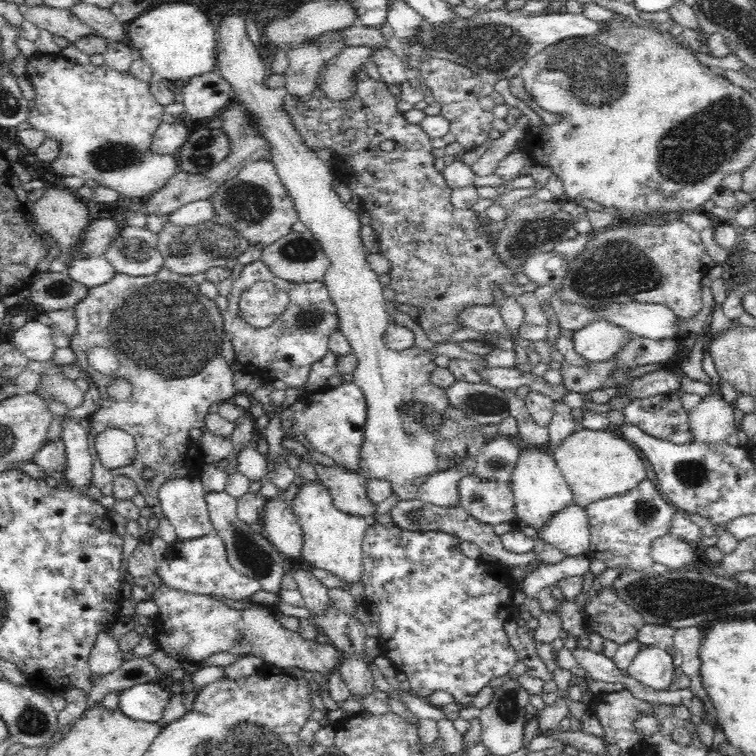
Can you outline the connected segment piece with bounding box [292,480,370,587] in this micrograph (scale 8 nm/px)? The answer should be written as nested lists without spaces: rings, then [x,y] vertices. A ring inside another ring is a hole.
[[[304,481],[293,502],[293,513],[304,535],[301,561],[313,569],[334,574],[345,586],[351,587],[361,580],[363,573],[363,538],[370,522],[338,510],[330,491],[316,481]]]

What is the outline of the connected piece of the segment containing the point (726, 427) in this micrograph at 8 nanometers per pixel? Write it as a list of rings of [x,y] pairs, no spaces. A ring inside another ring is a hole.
[[[714,387],[711,394],[700,398],[700,404],[689,413],[693,440],[702,444],[724,442],[738,427],[733,409],[732,403]]]

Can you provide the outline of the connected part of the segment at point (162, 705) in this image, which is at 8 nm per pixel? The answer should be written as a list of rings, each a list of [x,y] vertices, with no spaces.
[[[163,682],[136,684],[119,692],[120,712],[133,721],[160,722],[173,693]]]

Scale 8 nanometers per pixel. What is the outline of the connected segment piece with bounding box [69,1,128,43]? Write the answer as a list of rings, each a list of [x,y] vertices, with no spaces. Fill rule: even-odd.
[[[80,1],[78,4],[72,5],[69,11],[75,14],[80,22],[92,27],[94,34],[114,43],[128,42],[123,23],[118,22],[110,9],[98,8]]]

